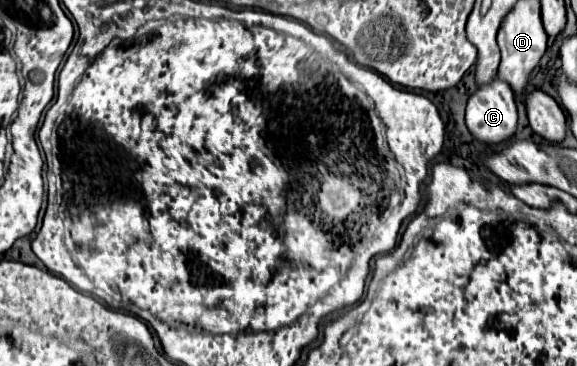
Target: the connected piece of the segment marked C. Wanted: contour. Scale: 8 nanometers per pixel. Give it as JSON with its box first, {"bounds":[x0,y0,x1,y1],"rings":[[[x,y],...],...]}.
{"bounds":[466,75,518,143],"rings":[[[498,75],[470,95],[466,125],[480,143],[506,141],[518,123],[514,93]]]}

